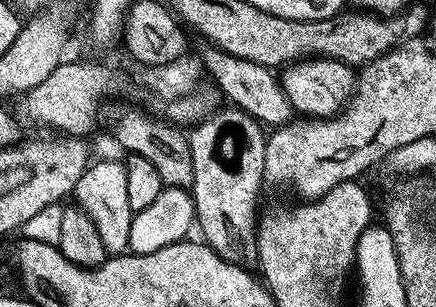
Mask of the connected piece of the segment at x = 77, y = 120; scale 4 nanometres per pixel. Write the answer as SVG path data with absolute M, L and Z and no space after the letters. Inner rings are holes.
M65 60L53 70L37 88L22 95L23 114L29 121L39 121L43 126L55 126L68 137L86 137L97 124L101 102L105 96L113 96L123 90L123 78L111 69L99 64L83 64Z

